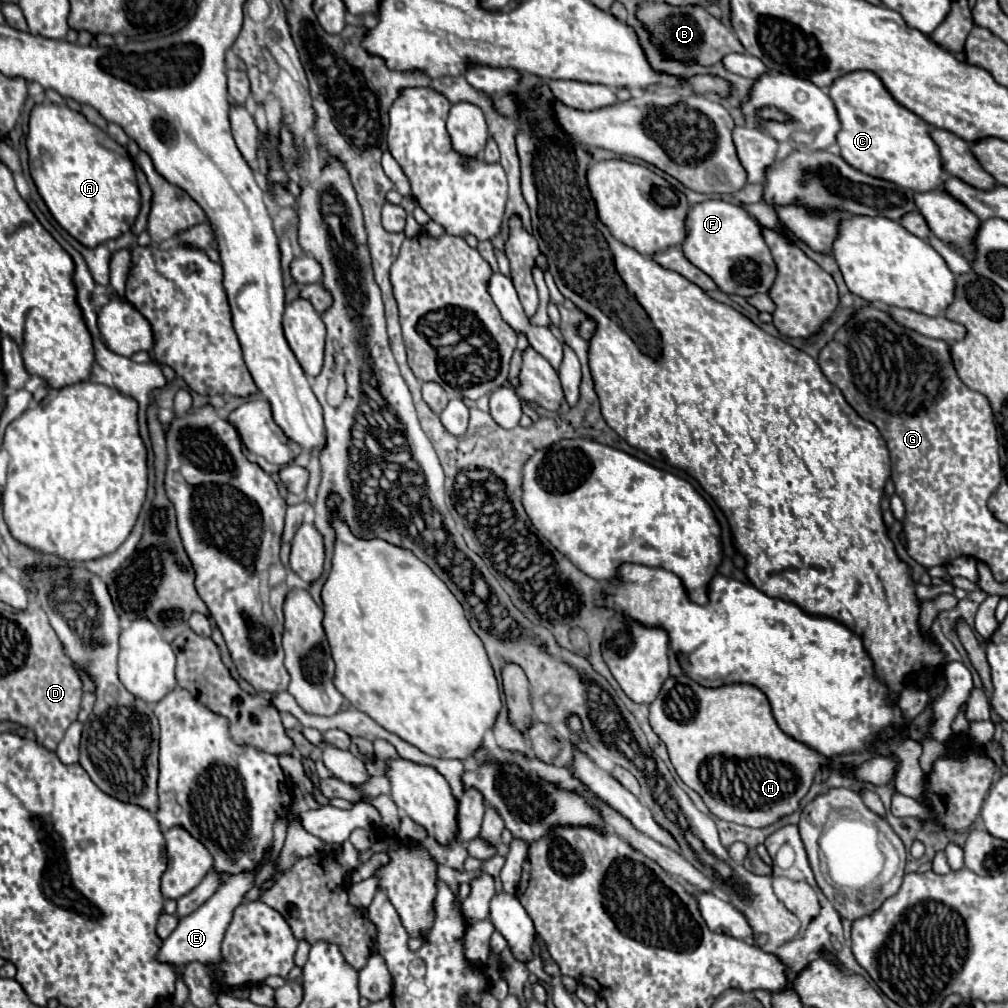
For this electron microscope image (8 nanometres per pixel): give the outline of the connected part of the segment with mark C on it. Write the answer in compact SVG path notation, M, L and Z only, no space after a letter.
M849 72L829 86L829 96L841 120L837 146L847 164L875 178L907 186L915 192L929 192L943 184L943 160L939 146L929 136L931 126L901 106L877 74Z

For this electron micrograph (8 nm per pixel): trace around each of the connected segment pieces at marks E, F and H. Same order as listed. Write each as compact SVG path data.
M263 862L247 874L229 876L227 882L223 882L219 886L219 890L201 908L197 908L193 914L189 914L185 918L181 918L177 928L171 932L171 936L161 942L161 948L157 952L157 960L163 964L171 964L171 966L181 966L187 962L219 962L219 958L221 958L220 944L229 922L231 922L231 914L233 914L235 906L239 906L245 900L243 894L251 888L251 882L261 866L263 866Z
M705 200L691 208L683 254L689 262L709 274L725 294L737 294L743 298L767 294L777 276L777 266L761 234L761 224L745 208L723 200Z
M681 674L681 676L669 676L659 692L659 696L651 702L649 706L649 724L653 728L653 732L665 742L667 746L667 752L669 752L669 758L671 758L671 764L675 768L675 772L679 774L679 778L689 786L693 788L697 794L701 794L701 798L705 800L705 804L709 806L709 810L721 818L721 820L729 820L729 822L737 822L737 824L743 824L743 826L751 826L751 828L763 828L763 826L769 826L773 822L777 822L779 818L795 812L799 808L799 800L809 792L809 786L813 784L815 776L821 772L821 766L823 764L829 764L825 758L819 758L819 754L815 754L815 750L811 750L809 746L793 740L791 736L787 736L775 722L773 714L771 714L771 706L769 706L769 700L767 696L753 684L727 684L727 686L719 686L719 688L705 688L701 684L697 684L693 678L689 678L687 674Z

